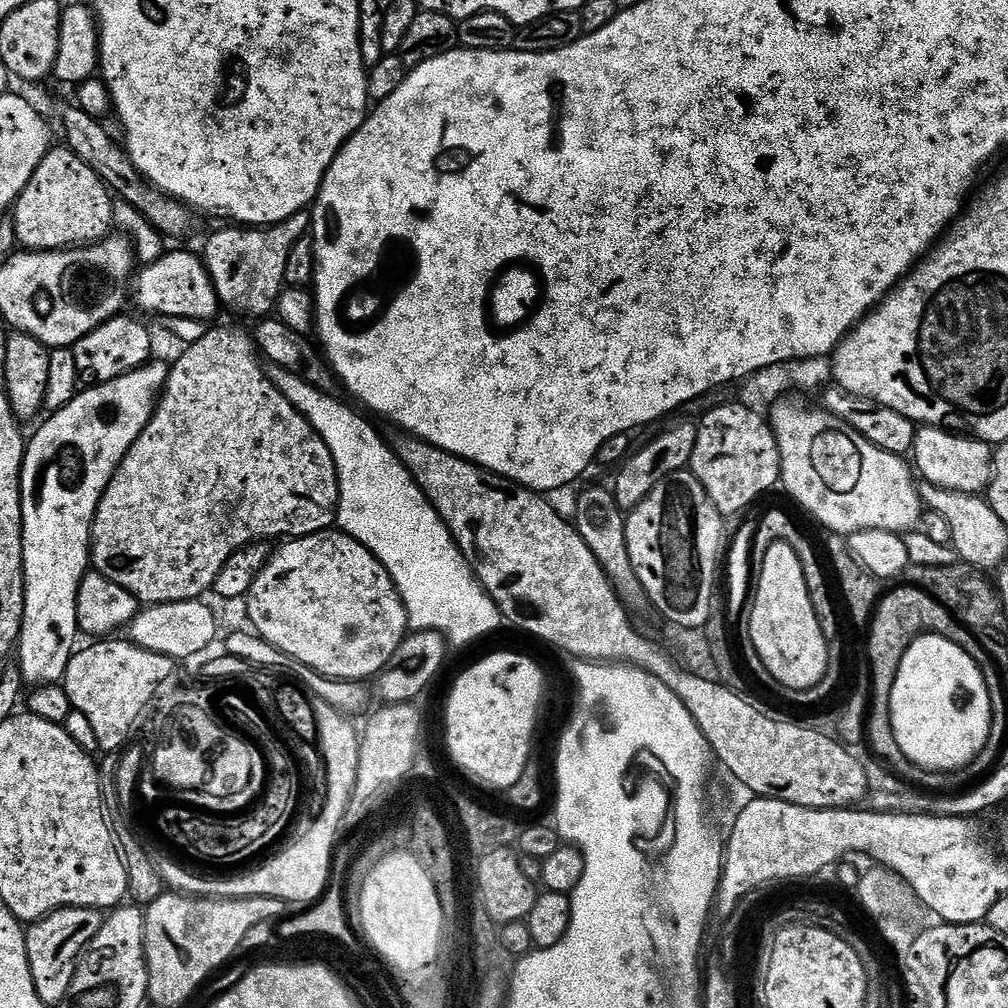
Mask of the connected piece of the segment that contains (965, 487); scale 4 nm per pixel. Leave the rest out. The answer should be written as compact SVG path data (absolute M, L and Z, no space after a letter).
M924 426L916 433L914 468L927 483L948 492L980 494L992 482L993 445L967 434L953 434L940 426Z

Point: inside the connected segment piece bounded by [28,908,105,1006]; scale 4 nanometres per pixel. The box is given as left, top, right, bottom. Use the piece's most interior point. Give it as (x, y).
(64, 933)

